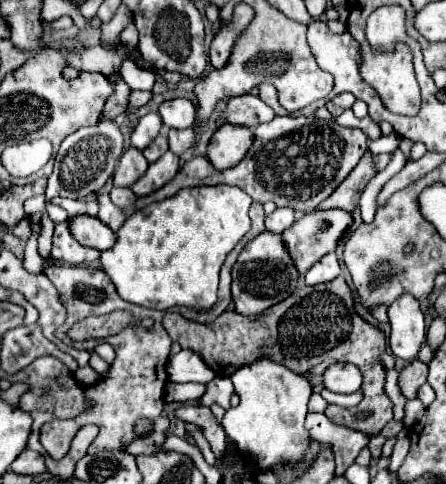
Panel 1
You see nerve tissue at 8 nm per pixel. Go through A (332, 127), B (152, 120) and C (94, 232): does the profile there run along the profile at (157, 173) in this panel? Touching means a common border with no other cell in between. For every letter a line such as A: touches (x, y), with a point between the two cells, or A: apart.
A: touches (161, 187)
B: apart
C: apart

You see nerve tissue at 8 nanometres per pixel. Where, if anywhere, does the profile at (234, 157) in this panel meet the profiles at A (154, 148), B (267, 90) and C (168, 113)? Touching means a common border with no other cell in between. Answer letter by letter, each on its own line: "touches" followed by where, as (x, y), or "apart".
A: apart
B: apart
C: apart

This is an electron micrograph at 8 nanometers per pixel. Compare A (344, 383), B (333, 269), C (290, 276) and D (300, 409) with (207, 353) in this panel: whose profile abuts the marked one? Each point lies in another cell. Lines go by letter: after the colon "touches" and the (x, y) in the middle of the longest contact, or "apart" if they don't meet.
A: touches (356, 366)
B: touches (321, 283)
C: touches (266, 309)
D: touches (272, 361)

